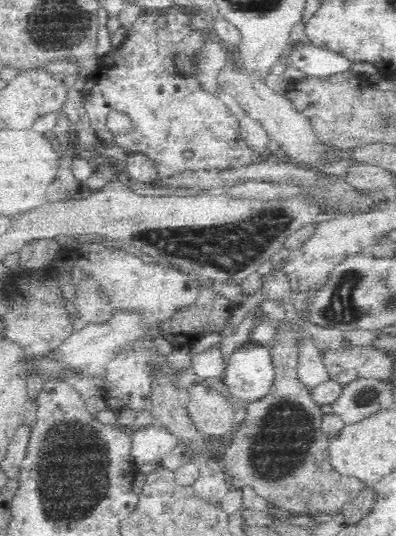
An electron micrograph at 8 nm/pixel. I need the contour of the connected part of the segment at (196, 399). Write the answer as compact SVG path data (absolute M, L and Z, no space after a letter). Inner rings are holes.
M196 383L187 390L186 408L200 432L212 441L232 429L235 410L227 397L205 384Z

